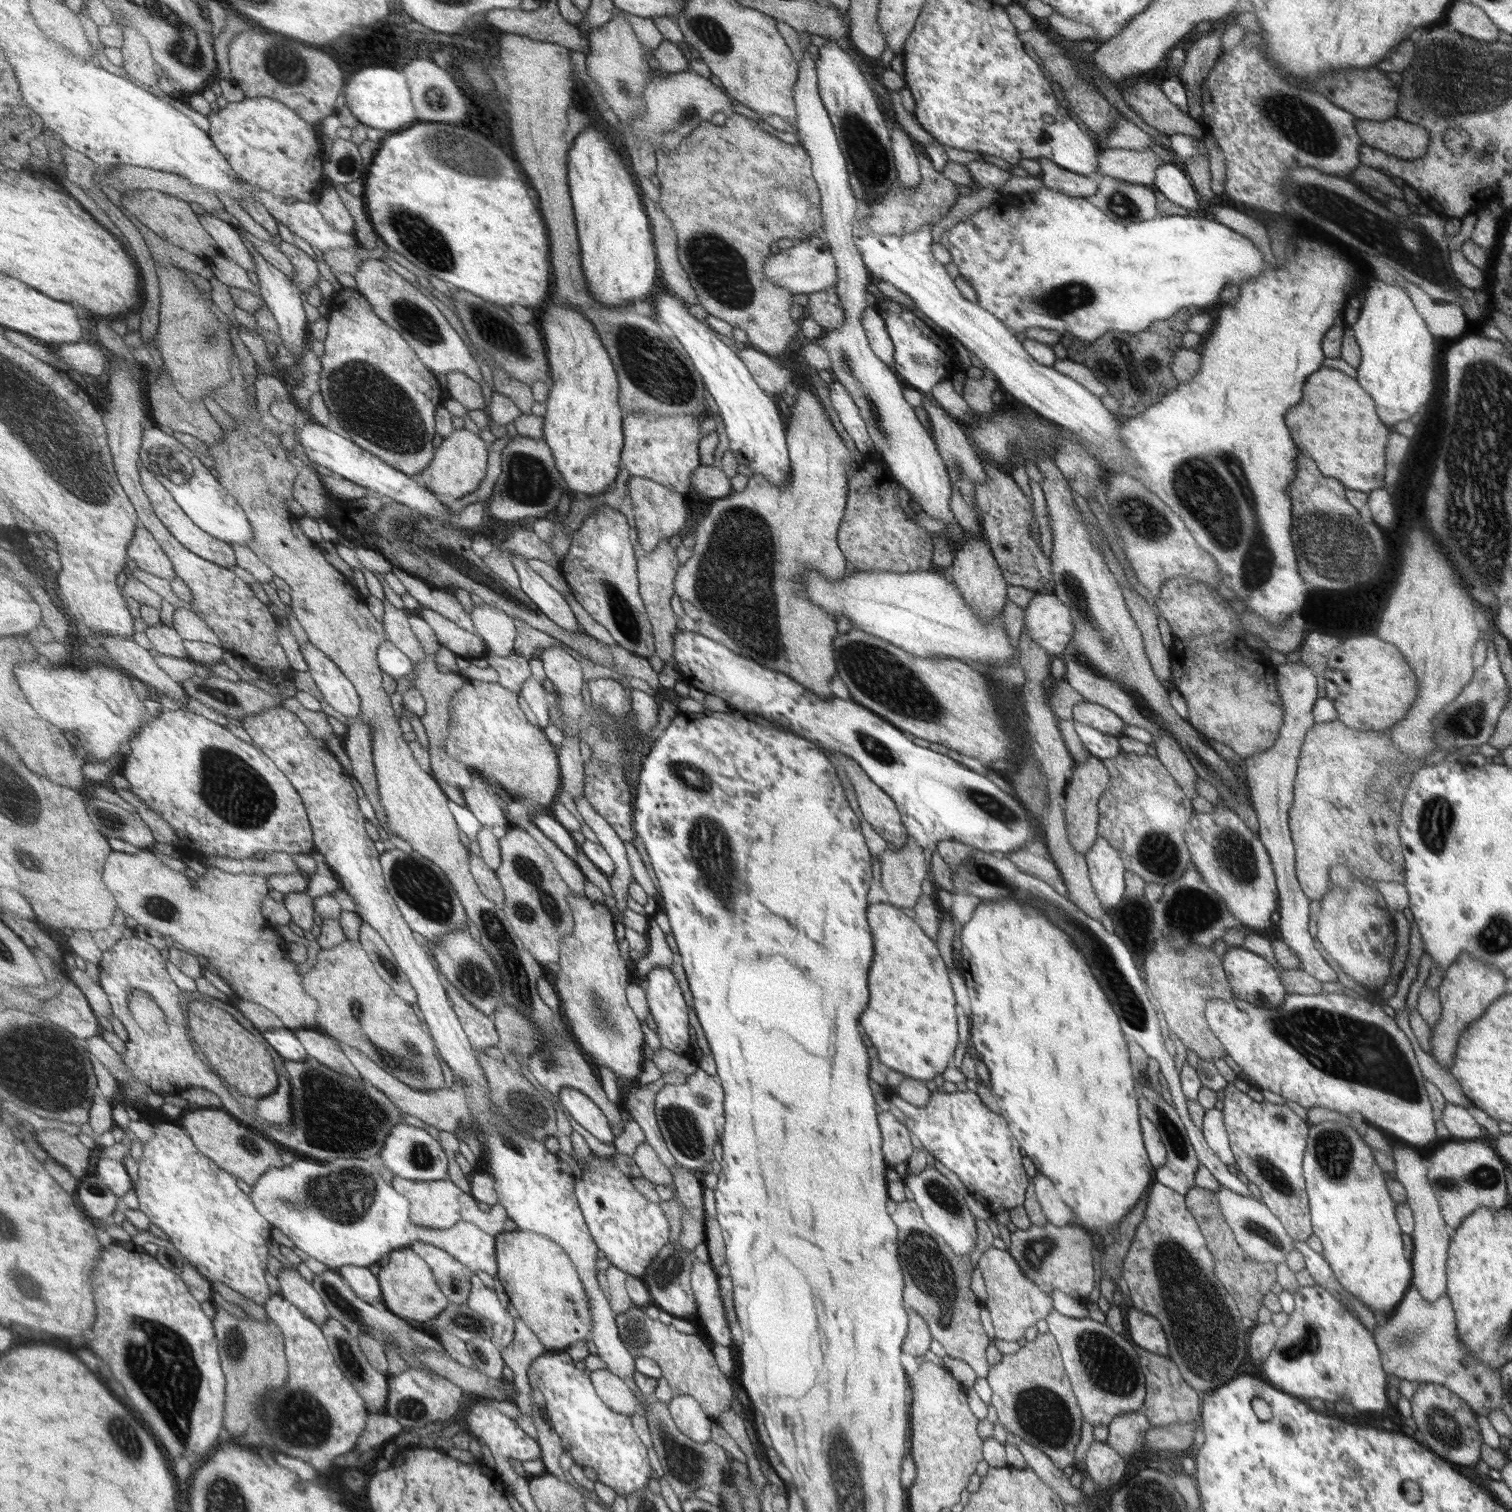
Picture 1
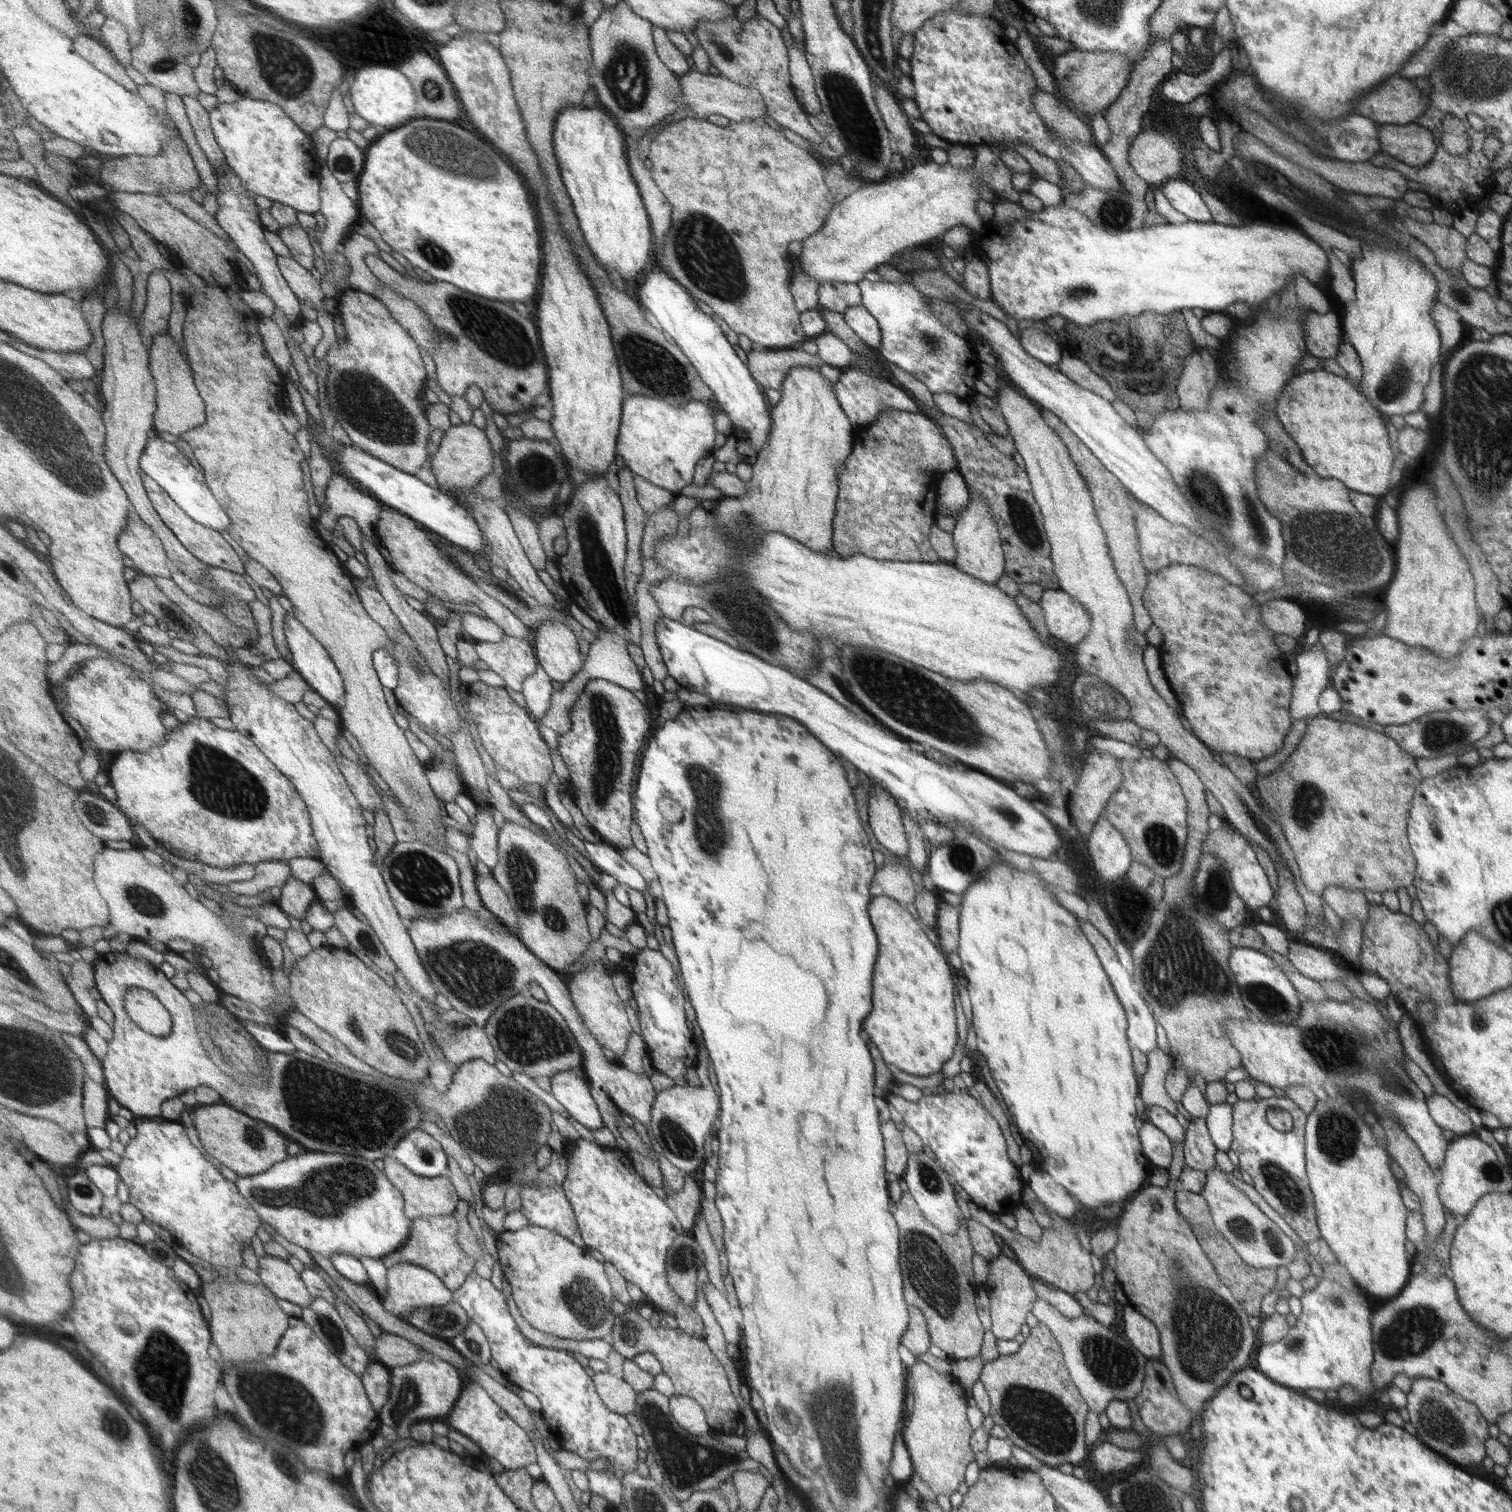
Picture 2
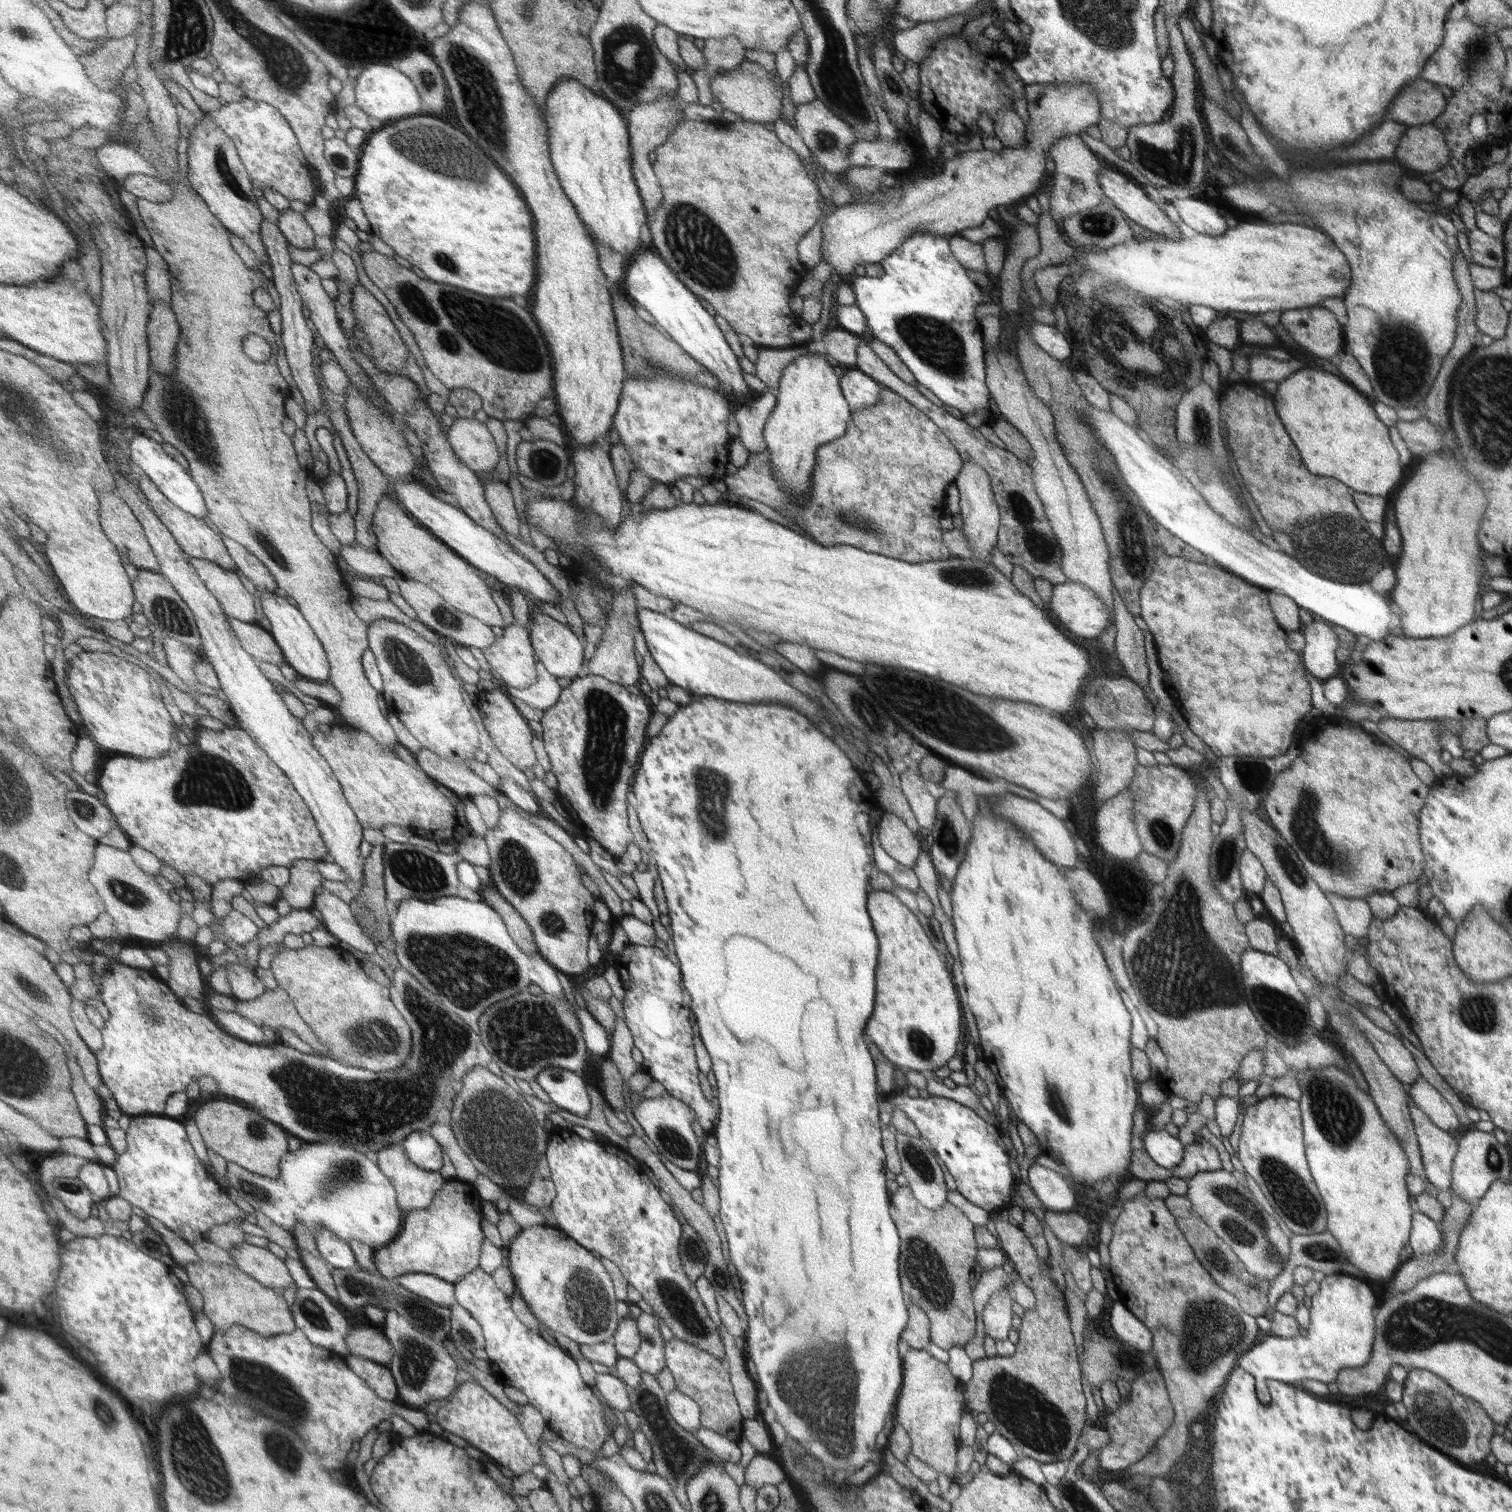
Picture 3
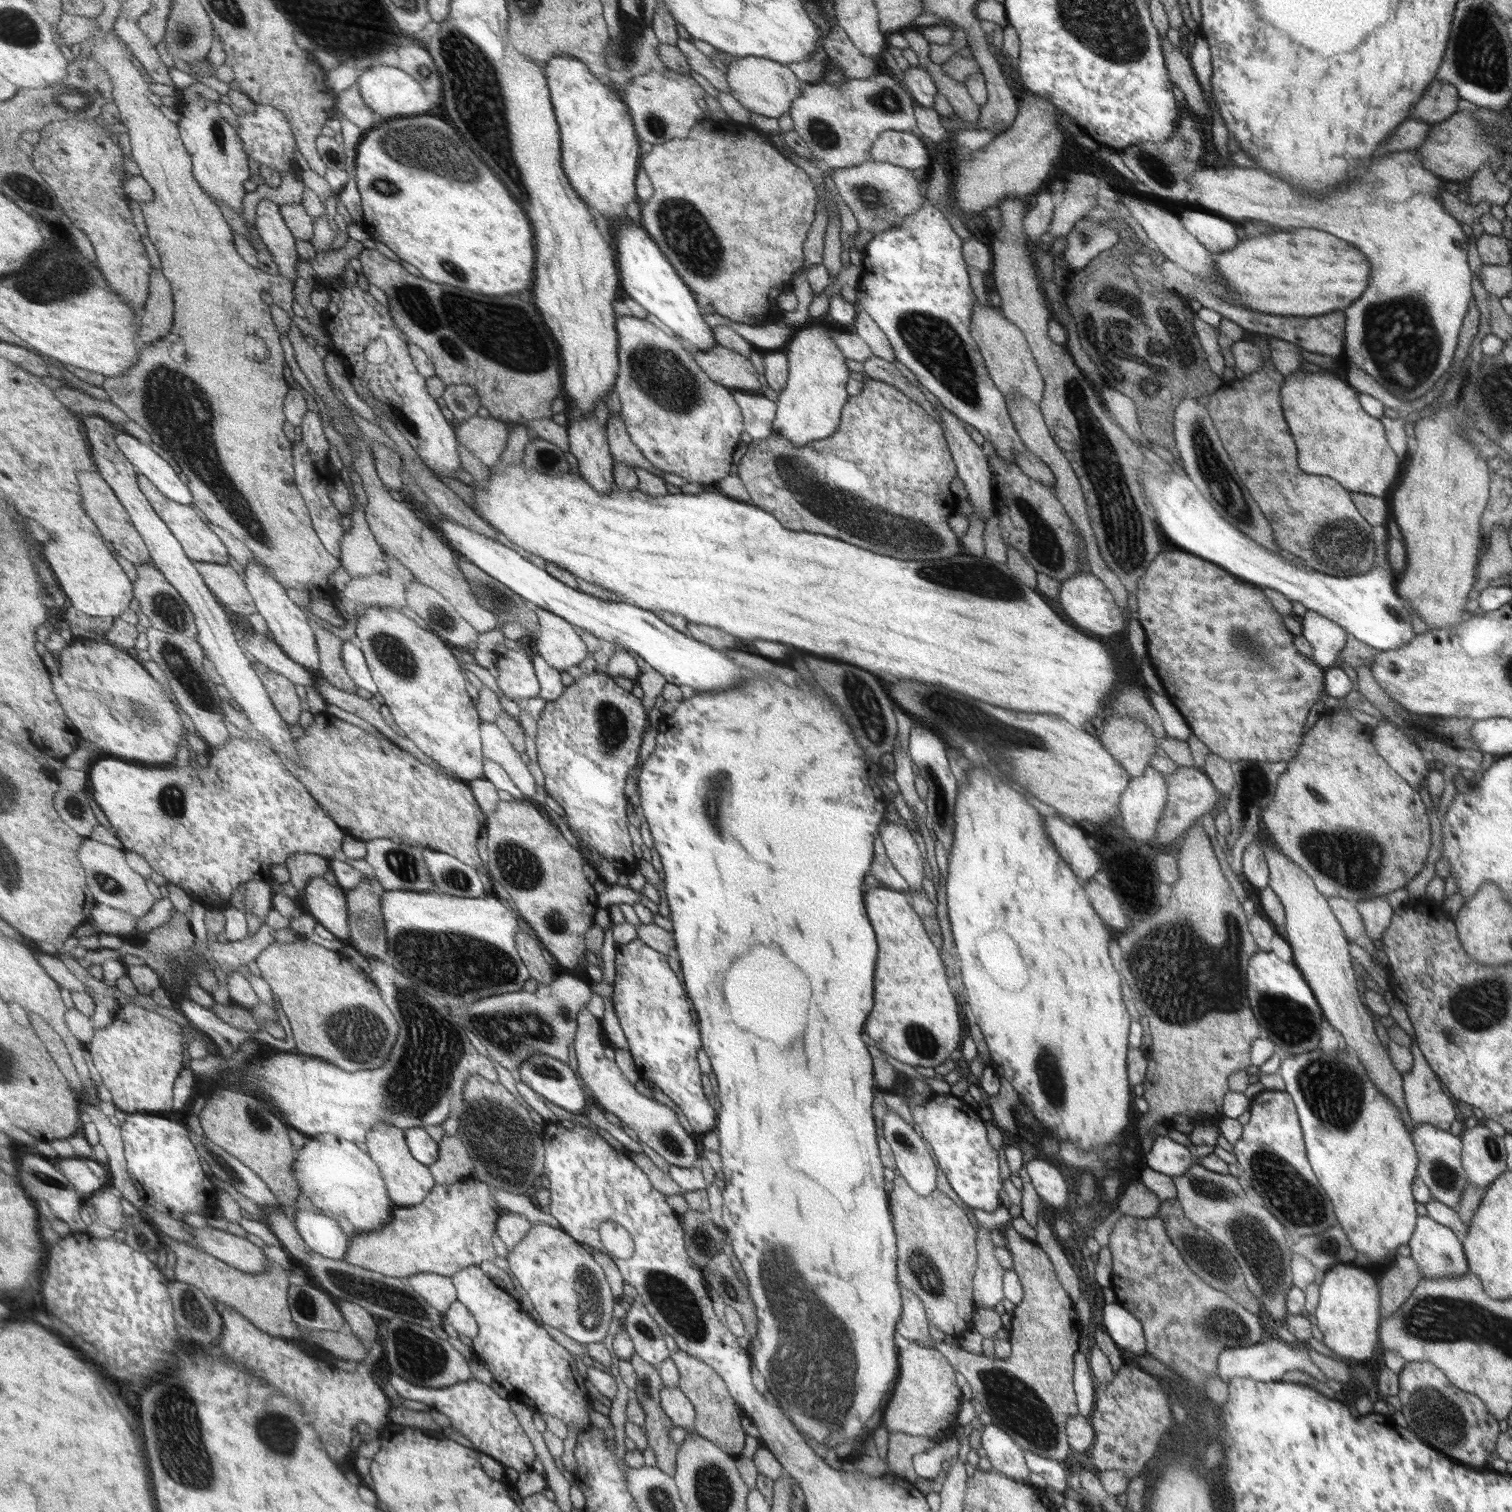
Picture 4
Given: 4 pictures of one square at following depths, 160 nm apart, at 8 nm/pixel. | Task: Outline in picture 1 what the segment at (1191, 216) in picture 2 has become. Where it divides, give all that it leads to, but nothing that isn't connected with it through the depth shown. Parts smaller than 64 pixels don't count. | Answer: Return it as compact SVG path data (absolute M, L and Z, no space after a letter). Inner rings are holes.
M1163 163L1155 171L1153 186L1169 201L1187 210L1197 210L1196 190L1187 174L1175 163Z

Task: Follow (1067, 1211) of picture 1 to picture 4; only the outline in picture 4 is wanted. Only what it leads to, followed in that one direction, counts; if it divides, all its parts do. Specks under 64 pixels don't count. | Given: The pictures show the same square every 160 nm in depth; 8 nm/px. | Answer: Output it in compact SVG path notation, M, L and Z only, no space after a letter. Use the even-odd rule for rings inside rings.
M1031 1159L1025 1165L1030 1184L1044 1206L1061 1208L1067 1200L1067 1183L1057 1170L1047 1162Z

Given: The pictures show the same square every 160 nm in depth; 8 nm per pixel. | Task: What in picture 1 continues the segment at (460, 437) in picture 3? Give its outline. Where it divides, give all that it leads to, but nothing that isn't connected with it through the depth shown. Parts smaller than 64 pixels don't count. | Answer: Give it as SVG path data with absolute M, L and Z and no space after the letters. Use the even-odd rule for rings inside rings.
M455 429L451 436L443 438L441 445L436 449L432 463L421 476L428 489L449 502L479 490L481 482L487 476L487 462L489 462L489 444L470 430Z

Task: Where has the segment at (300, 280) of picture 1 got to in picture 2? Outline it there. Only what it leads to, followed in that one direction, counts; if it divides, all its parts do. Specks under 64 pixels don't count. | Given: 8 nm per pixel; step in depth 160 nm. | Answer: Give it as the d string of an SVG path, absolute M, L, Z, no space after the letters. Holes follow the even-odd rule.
M297 223L288 227L280 227L277 234L299 264L309 270L315 268L314 246L310 235L302 224Z

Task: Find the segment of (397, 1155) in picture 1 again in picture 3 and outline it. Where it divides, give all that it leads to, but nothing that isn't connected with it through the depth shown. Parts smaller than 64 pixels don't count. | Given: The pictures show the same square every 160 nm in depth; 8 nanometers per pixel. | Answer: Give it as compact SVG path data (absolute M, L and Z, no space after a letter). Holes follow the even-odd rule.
M414 1130L403 1144L413 1164L431 1172L441 1170L444 1149L431 1132Z

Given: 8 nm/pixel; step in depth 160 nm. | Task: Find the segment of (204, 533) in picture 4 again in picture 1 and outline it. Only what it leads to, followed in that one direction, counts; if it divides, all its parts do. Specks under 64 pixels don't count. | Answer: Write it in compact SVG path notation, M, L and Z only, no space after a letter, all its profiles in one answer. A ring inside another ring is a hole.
M141 464L140 470L144 489L148 493L148 497L152 500L157 516L165 523L165 526L190 552L196 553L197 556L204 560L213 561L214 564L220 565L223 568L234 569L238 566L236 552L230 544L223 540L213 538L211 534L199 528L193 522L193 519L184 511L182 506L175 500L172 492L144 465Z

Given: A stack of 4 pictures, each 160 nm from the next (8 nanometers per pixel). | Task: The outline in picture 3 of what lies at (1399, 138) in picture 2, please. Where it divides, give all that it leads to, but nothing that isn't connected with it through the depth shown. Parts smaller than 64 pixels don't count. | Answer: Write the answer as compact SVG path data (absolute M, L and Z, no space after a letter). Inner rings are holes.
M1426 123L1404 128L1393 159L1413 172L1431 173L1448 166L1450 150L1444 134Z

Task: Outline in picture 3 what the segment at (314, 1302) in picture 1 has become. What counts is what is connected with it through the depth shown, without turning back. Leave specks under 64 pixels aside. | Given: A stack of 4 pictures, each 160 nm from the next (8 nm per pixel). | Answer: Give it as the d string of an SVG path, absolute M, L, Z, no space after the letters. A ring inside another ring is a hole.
M241 1243L229 1253L236 1266L267 1288L283 1290L294 1282L286 1261L275 1256L267 1247Z

